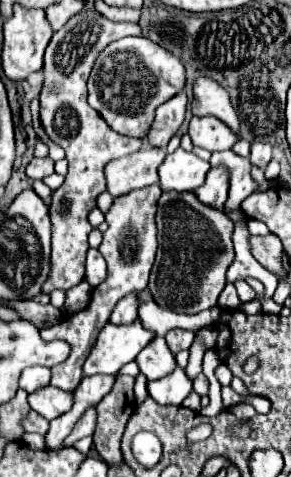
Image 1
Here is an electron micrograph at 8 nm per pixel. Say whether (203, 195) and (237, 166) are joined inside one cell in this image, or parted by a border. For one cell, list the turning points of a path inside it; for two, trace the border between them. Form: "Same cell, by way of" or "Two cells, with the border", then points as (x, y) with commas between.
Two cells, with the border (211, 168), (225, 166), (225, 169), (228, 171), (228, 174), (230, 175), (228, 199), (227, 201), (225, 201), (224, 210)

